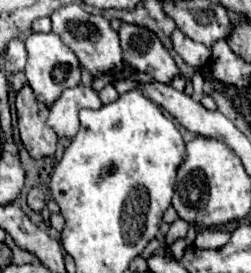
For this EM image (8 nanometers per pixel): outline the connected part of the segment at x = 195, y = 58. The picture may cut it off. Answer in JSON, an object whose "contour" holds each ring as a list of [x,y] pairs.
{"contour":[[[178,28],[170,34],[172,46],[174,50],[182,56],[182,60],[192,66],[192,68],[200,68],[206,66],[210,60],[210,50],[204,48],[204,44],[196,44],[194,40],[190,40],[184,32],[180,32]]]}

